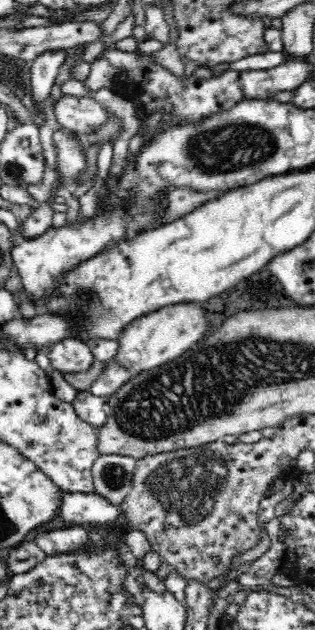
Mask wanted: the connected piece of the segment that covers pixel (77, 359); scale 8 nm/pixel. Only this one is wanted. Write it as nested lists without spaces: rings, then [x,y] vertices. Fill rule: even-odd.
[[[76,338],[56,342],[46,351],[52,369],[60,373],[86,371],[95,361],[88,344]]]

